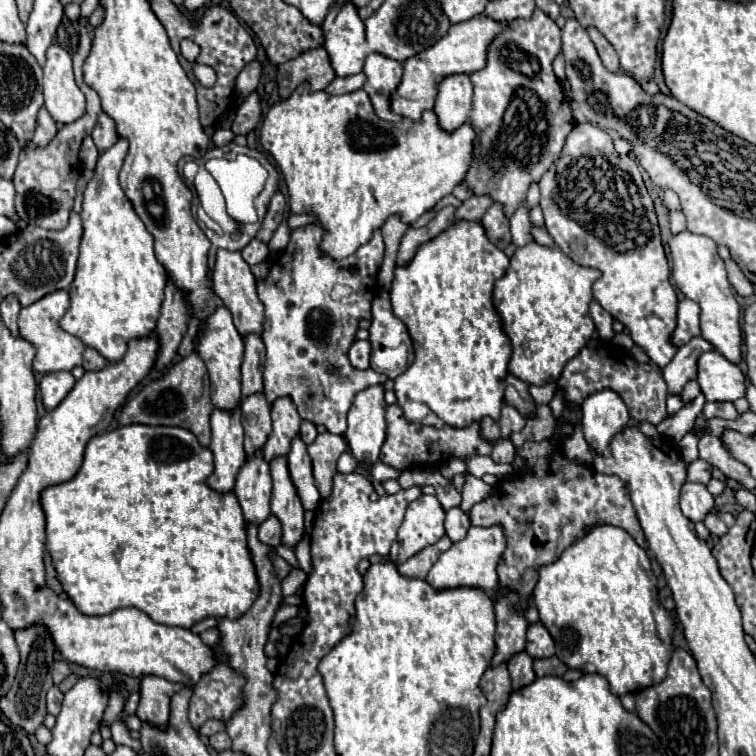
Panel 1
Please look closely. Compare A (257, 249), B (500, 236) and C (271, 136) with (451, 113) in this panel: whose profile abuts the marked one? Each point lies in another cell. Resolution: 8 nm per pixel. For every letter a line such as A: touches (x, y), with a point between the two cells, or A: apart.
A: apart
B: apart
C: touches (442, 128)

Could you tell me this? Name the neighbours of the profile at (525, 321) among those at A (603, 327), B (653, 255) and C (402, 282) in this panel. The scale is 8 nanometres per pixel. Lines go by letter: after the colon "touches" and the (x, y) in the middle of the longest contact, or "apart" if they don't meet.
A: touches (591, 317)
B: touches (583, 266)
C: touches (500, 318)

